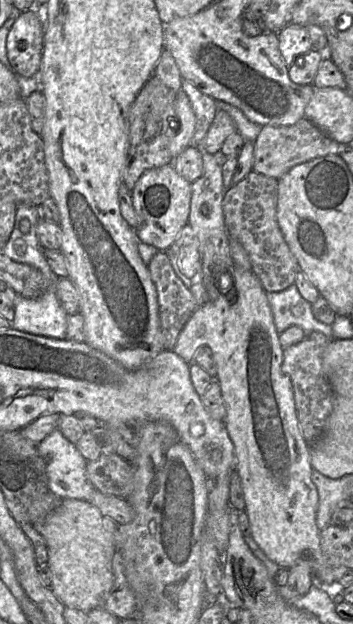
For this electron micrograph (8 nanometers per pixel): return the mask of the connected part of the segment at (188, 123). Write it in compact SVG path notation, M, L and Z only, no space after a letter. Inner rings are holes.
M180 89L175 98L175 114L169 118L169 126L176 131L176 135L169 144L173 158L190 147L196 129L196 116L187 94Z

